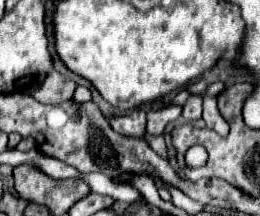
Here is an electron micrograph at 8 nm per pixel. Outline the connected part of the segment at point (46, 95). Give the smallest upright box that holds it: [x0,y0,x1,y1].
[33,71,75,103]

